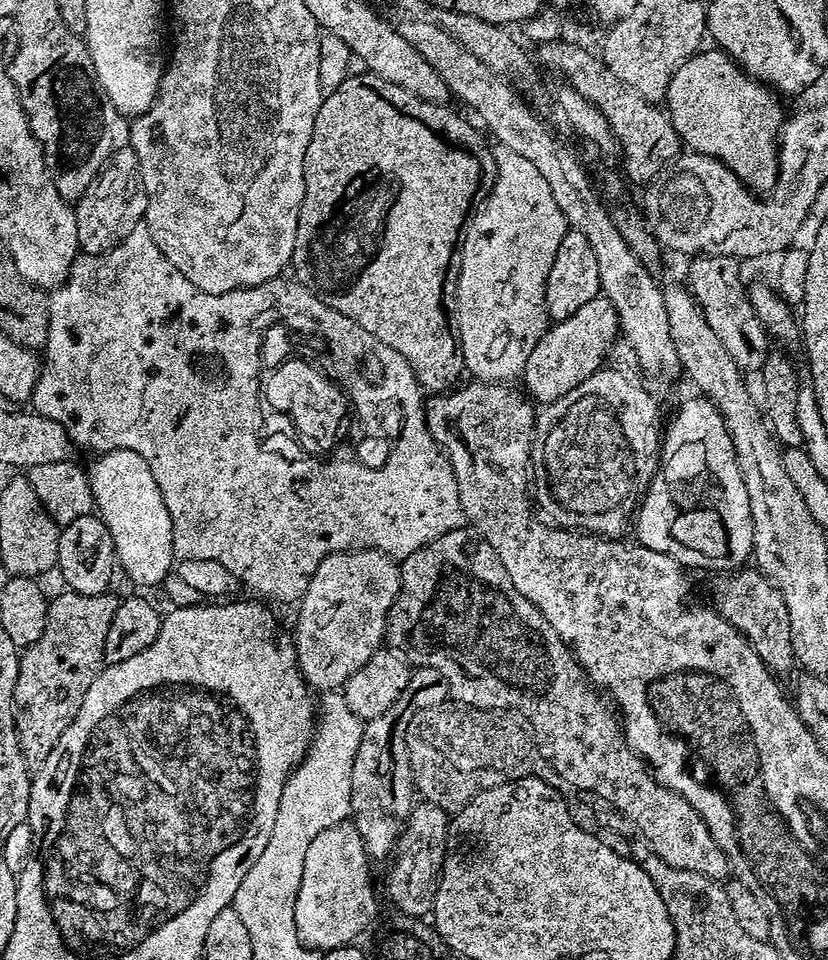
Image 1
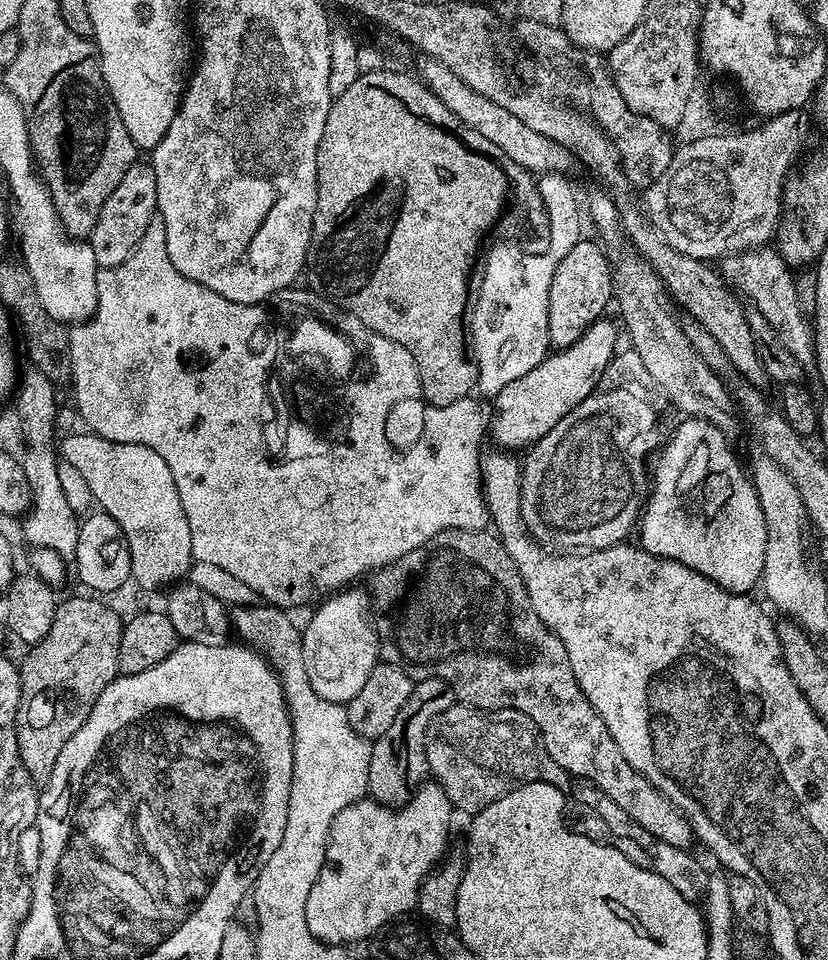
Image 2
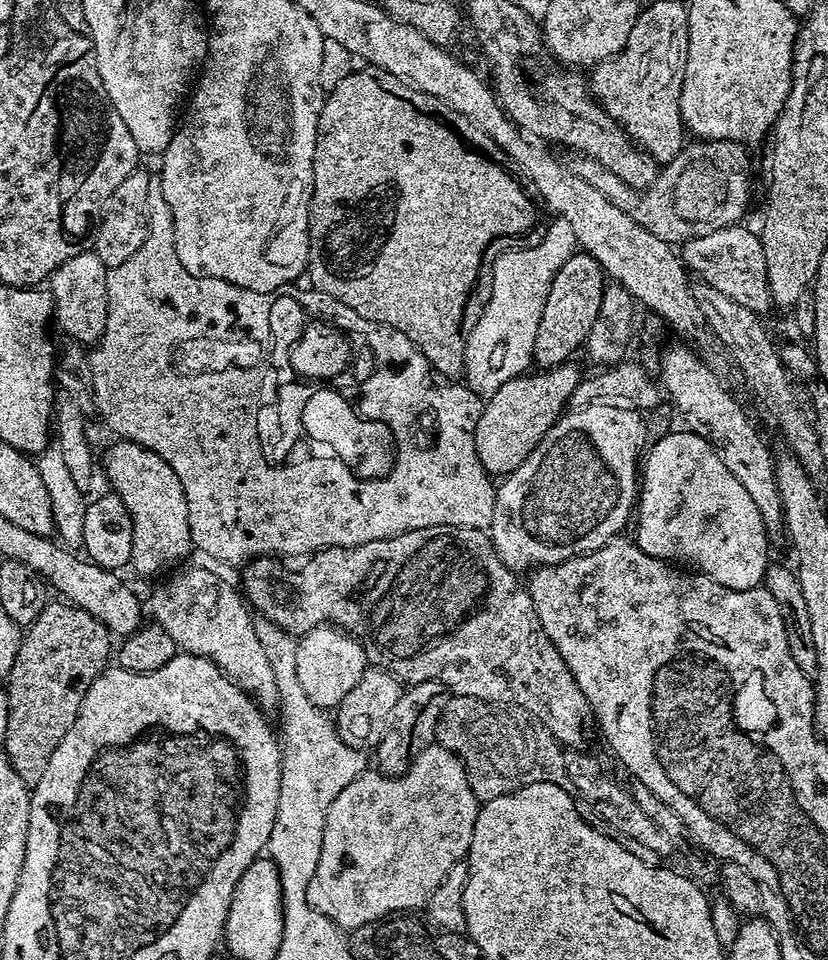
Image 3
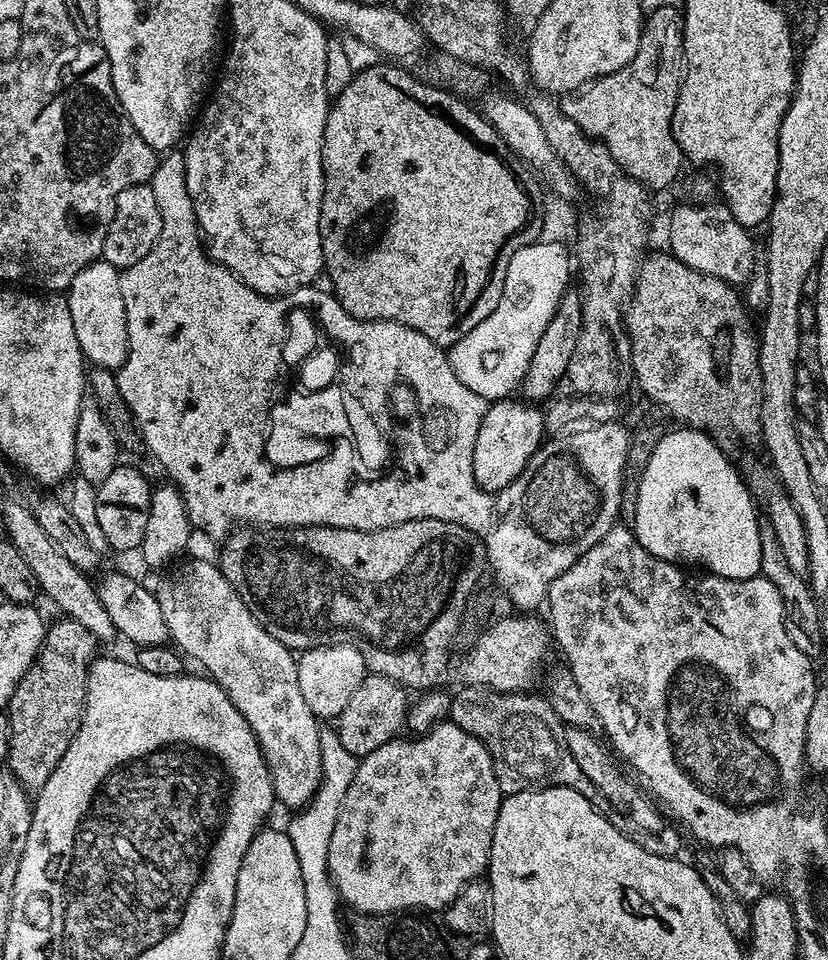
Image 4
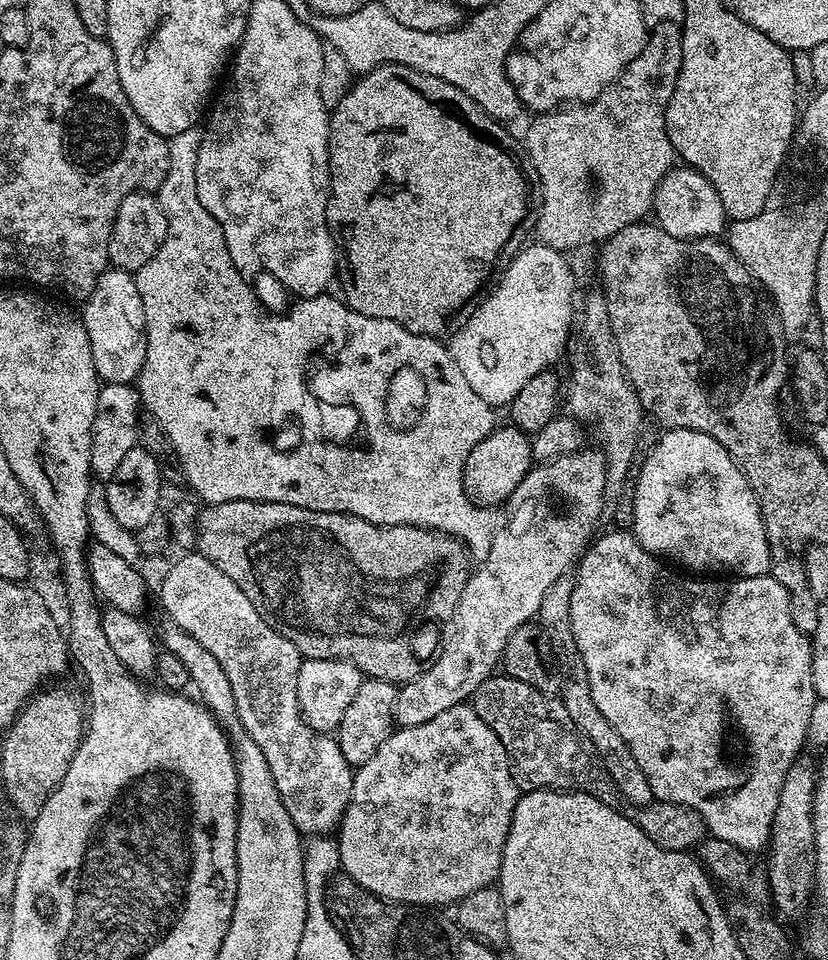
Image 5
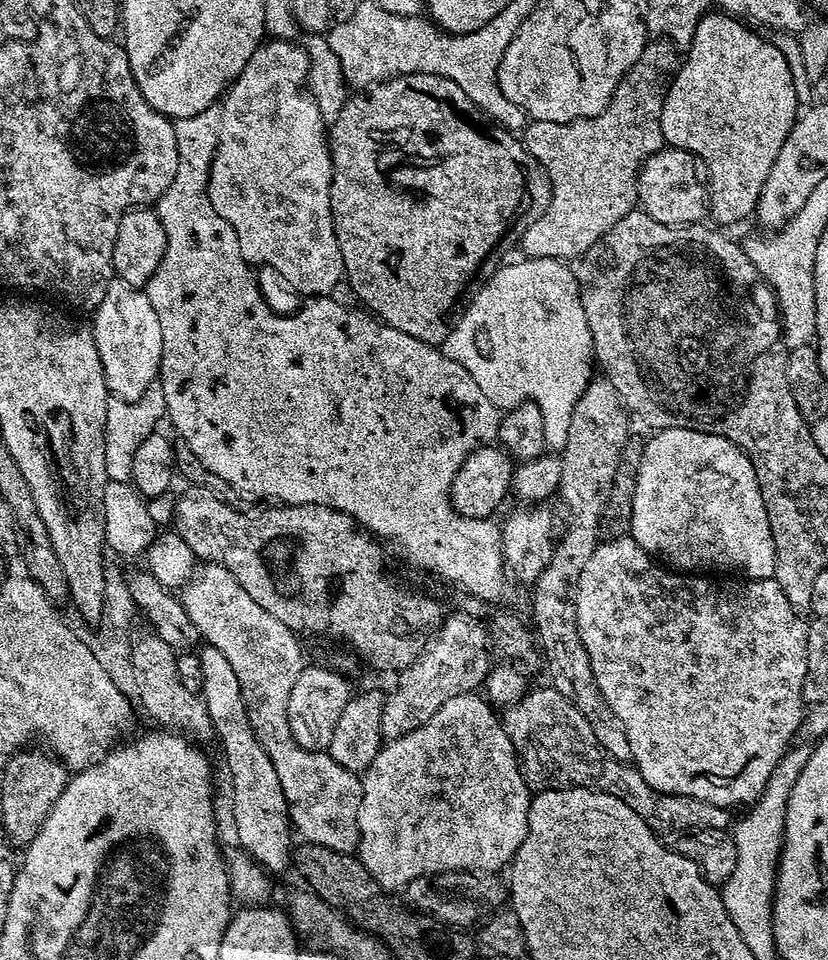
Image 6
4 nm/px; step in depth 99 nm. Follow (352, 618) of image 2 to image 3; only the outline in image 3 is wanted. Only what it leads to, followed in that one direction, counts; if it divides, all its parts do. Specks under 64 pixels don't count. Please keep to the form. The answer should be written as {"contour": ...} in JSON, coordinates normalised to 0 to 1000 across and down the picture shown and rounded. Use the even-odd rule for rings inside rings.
{"contour":[[[384,652],[377,658],[361,664],[360,677],[360,711],[370,727],[379,731],[379,735],[393,740],[403,740],[432,715],[437,702],[442,698],[440,678],[426,663],[401,652]]]}

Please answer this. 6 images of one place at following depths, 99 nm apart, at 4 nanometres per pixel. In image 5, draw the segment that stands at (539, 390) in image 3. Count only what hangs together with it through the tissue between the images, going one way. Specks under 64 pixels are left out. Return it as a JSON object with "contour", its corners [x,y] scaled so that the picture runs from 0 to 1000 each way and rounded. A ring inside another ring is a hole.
{"contour":[[[617,444],[595,445],[594,451],[572,469],[568,469],[568,477],[563,477],[563,485],[558,494],[558,506],[563,510],[563,519],[582,529],[598,530],[599,525],[612,526],[614,520],[626,510],[626,502],[635,498],[635,494],[645,486],[643,476],[643,459],[639,451]]]}

